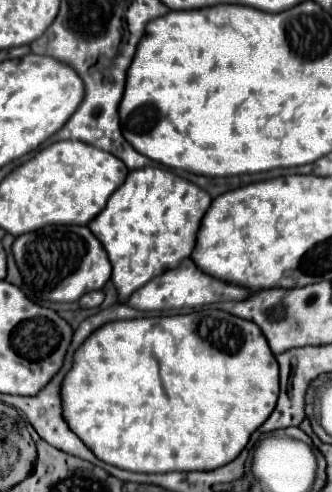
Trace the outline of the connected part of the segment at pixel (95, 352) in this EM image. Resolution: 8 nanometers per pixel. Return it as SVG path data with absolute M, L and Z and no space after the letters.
M200 309L184 315L168 315L168 317L140 317L140 319L122 319L122 321L110 321L102 327L98 327L74 353L72 367L66 373L60 389L62 397L62 417L66 417L66 423L70 425L70 431L74 431L80 441L104 463L110 463L118 469L126 471L138 471L138 473L170 473L178 469L218 469L218 465L226 465L234 461L240 451L246 447L250 435L270 417L270 413L276 407L278 401L278 363L274 353L268 347L266 337L262 337L262 331L252 321L234 317L232 313L226 313L222 309Z

